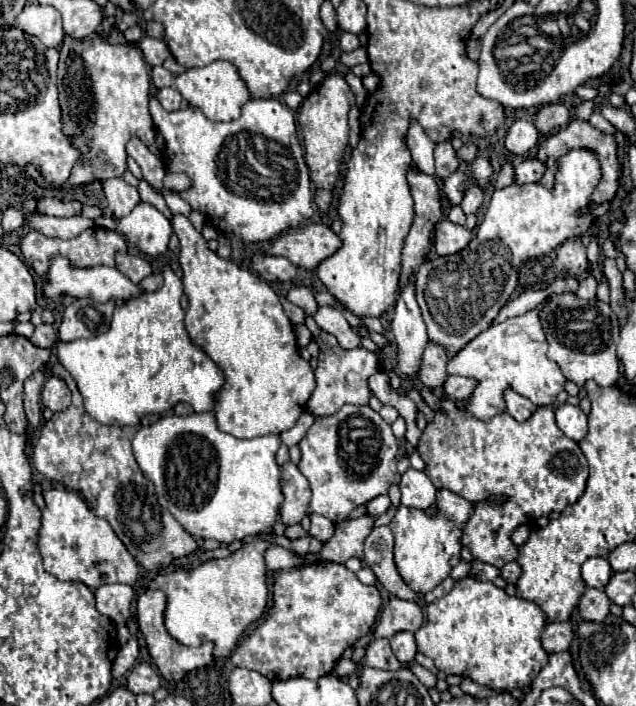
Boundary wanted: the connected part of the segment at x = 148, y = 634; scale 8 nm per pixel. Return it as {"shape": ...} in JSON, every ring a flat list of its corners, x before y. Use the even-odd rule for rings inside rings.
{"shape":[[145,591,143,595,137,597,137,625,139,625,139,631,145,635,151,661,157,665,159,673,167,681,181,681,189,671,201,669,201,667,207,667,207,665,213,663,211,649,209,649,213,645,209,643,207,647,191,649,191,647,183,647,181,643,177,643,165,629,163,611,165,611,165,593,163,591]]}

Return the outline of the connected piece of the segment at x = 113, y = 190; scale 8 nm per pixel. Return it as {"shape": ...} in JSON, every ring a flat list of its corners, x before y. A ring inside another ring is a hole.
{"shape":[[107,179,103,189,105,189,107,205,117,219,129,215,133,211,133,207,139,203,137,189,127,185,123,179]]}

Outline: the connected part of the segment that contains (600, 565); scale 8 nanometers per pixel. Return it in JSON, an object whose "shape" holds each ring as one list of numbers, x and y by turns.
{"shape":[[593,557,593,559,587,559,587,561,581,565,581,577,583,577,585,585,595,587,595,589,603,589,603,587,609,583,611,567,609,567,607,559,603,559,603,557]]}

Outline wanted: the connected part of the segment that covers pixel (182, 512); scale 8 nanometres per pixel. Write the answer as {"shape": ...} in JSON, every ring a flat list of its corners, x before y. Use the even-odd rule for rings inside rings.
{"shape":[[193,413,187,417,169,415,157,423,141,427,133,437,133,455,141,467,141,473,153,481,157,491,157,503,165,507,185,531,195,539,215,539,219,543,243,541,273,527,279,515,283,493,281,473,275,463,275,453,281,445,279,435,263,435,255,439,237,439,217,427,215,413]]}

